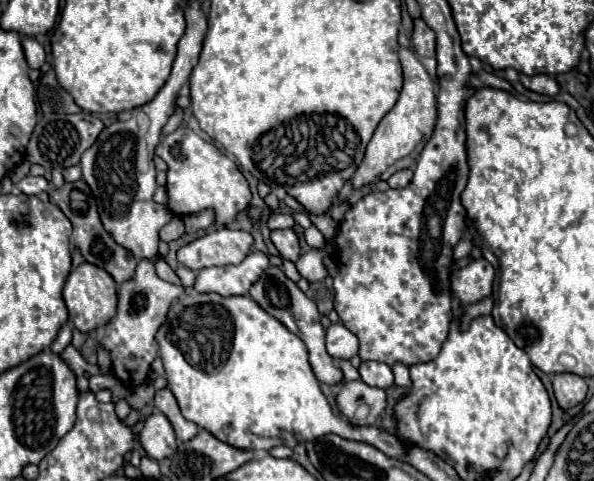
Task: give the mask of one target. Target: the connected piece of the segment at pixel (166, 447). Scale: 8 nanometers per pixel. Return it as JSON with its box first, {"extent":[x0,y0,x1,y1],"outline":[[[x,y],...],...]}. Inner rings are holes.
{"extent":[140,410,176,460],"outline":[[[154,410],[152,416],[148,416],[140,432],[140,444],[146,450],[146,454],[154,460],[162,460],[176,450],[176,436],[172,424],[158,410]]]}

